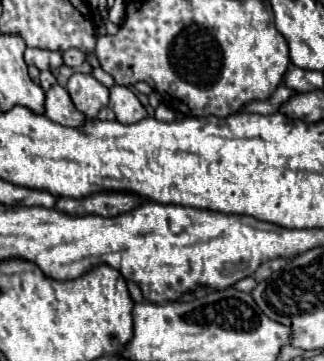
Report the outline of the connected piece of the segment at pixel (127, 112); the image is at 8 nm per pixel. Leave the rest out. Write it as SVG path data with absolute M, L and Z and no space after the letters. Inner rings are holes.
M122 85L110 87L110 103L108 105L116 113L116 119L122 123L134 123L134 121L142 121L142 117L148 117L146 109L138 101L138 97L128 87L122 87Z

